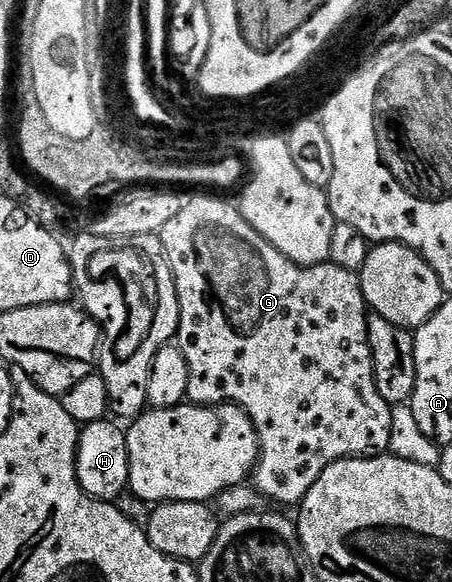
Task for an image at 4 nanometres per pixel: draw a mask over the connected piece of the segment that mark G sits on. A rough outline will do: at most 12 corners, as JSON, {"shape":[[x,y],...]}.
{"shape":[[234,205],[158,233],[196,406],[239,406],[298,507],[389,451],[356,271]]}

